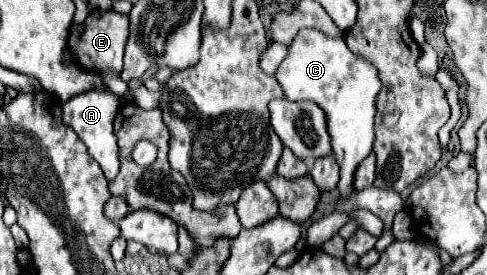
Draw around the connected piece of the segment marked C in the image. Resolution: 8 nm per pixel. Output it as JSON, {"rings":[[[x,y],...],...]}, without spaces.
{"rings":[[[303,30],[289,44],[289,54],[277,70],[277,80],[281,82],[289,100],[313,100],[325,110],[333,140],[333,154],[341,168],[337,190],[341,192],[341,198],[355,194],[355,170],[359,162],[371,152],[373,144],[375,96],[379,92],[375,68],[367,64],[367,60],[353,56],[343,38],[329,38],[319,30]]]}

